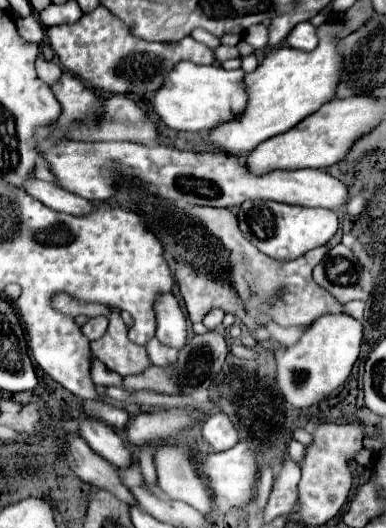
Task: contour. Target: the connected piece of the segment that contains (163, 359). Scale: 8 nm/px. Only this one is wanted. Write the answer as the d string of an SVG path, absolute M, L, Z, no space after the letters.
M154 336L146 345L146 350L150 360L154 365L162 366L176 366L176 350L162 346L158 339Z

